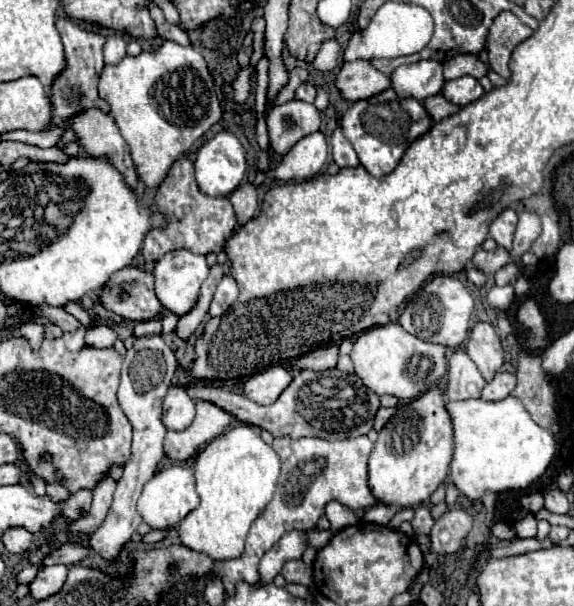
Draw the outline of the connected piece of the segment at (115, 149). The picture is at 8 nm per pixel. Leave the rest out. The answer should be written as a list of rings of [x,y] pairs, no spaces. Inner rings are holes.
[[[96,108],[82,112],[72,120],[72,128],[88,156],[110,158],[112,166],[124,176],[126,184],[132,190],[138,188],[138,176],[128,152],[128,144],[120,136],[120,130],[110,114],[104,114]]]

